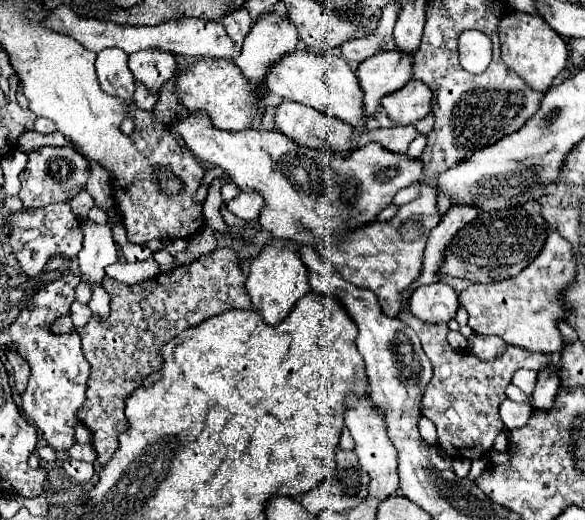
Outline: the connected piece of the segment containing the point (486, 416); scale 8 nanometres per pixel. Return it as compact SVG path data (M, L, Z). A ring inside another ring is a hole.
M409 309L399 313L399 320L406 322L419 336L425 354L433 364L433 378L425 386L421 400L421 414L427 416L439 434L439 446L453 458L481 458L493 446L495 436L503 430L499 418L499 404L505 400L505 388L519 368L541 368L551 362L547 354L529 352L521 346L507 344L507 350L495 362L483 362L469 350L455 350L447 342L447 324L427 324L416 318Z

